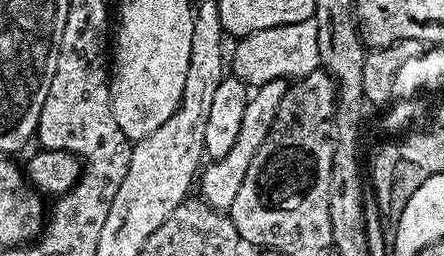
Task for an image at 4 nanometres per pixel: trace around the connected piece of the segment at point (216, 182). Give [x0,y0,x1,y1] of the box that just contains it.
[199,79,289,213]

